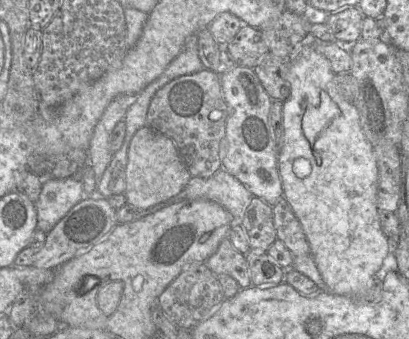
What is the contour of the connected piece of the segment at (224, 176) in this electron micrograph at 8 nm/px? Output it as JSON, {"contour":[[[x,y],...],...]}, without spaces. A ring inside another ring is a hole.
{"contour":[[[224,169],[209,178],[191,177],[187,185],[176,196],[166,202],[141,211],[141,217],[181,201],[209,200],[220,204],[240,224],[254,196],[235,177]]]}

